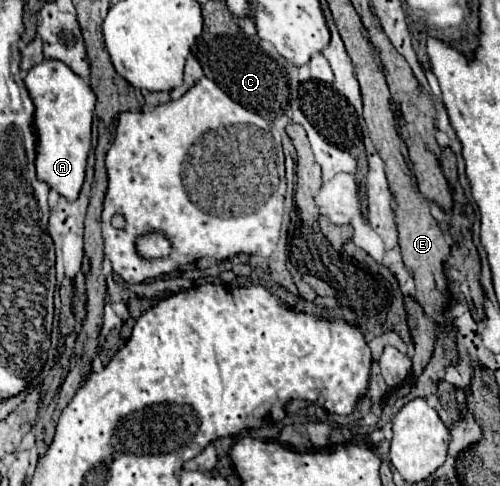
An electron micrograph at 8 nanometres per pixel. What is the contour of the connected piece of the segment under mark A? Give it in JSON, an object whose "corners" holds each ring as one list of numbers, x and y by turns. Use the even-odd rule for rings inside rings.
{"corners":[[44,59,34,65,24,79,34,101,34,129,38,135,36,173,68,201,74,201,84,183,84,169,90,151,90,129,96,95,90,85,76,75,68,65,54,59]]}

